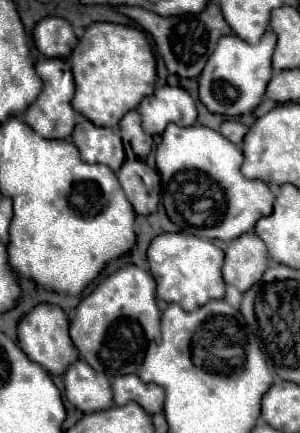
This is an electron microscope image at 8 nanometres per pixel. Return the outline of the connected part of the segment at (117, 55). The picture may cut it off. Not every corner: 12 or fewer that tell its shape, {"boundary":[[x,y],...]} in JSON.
{"boundary":[[88,26],[70,56],[72,106],[116,128],[154,90],[146,34]]}

